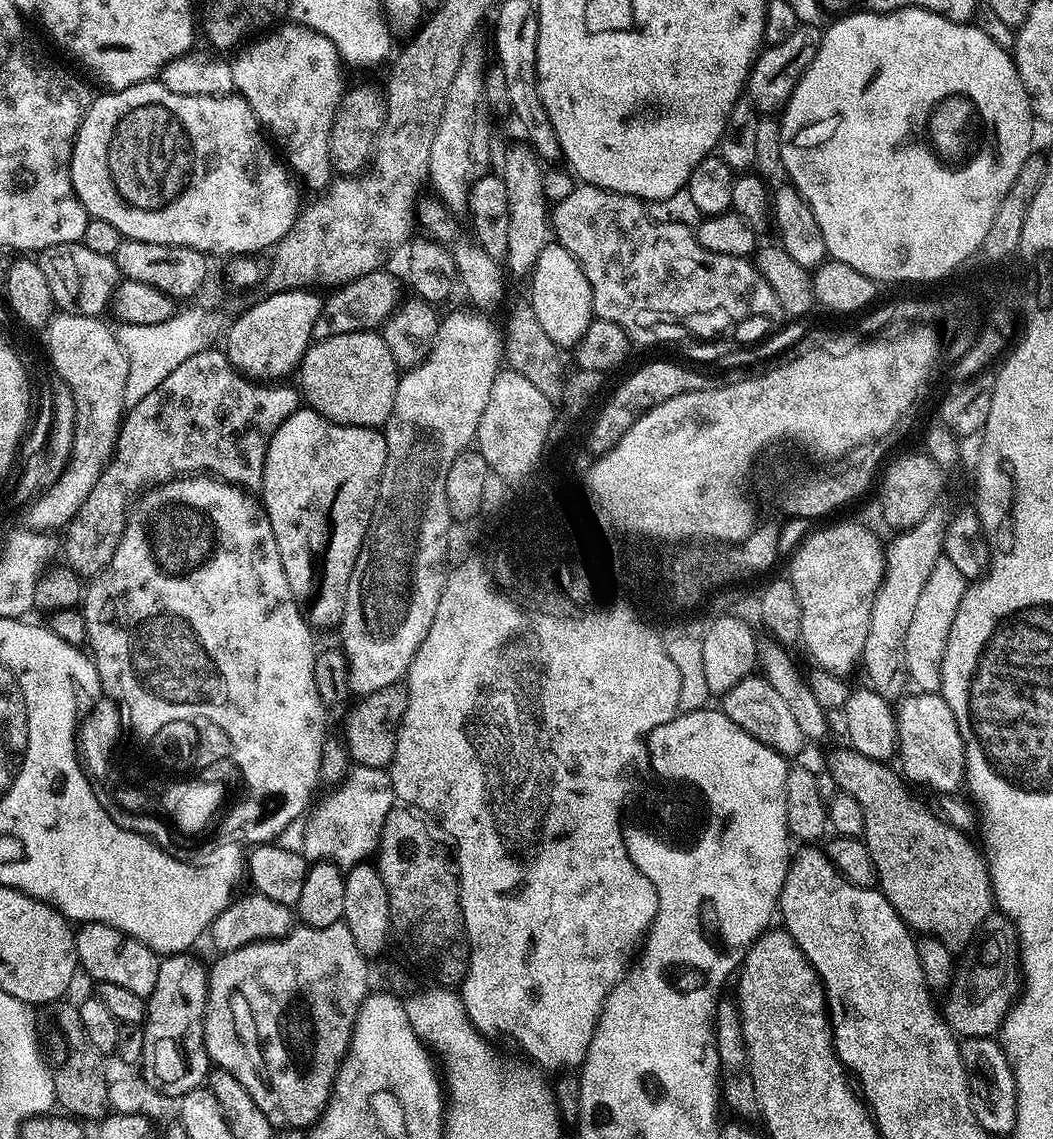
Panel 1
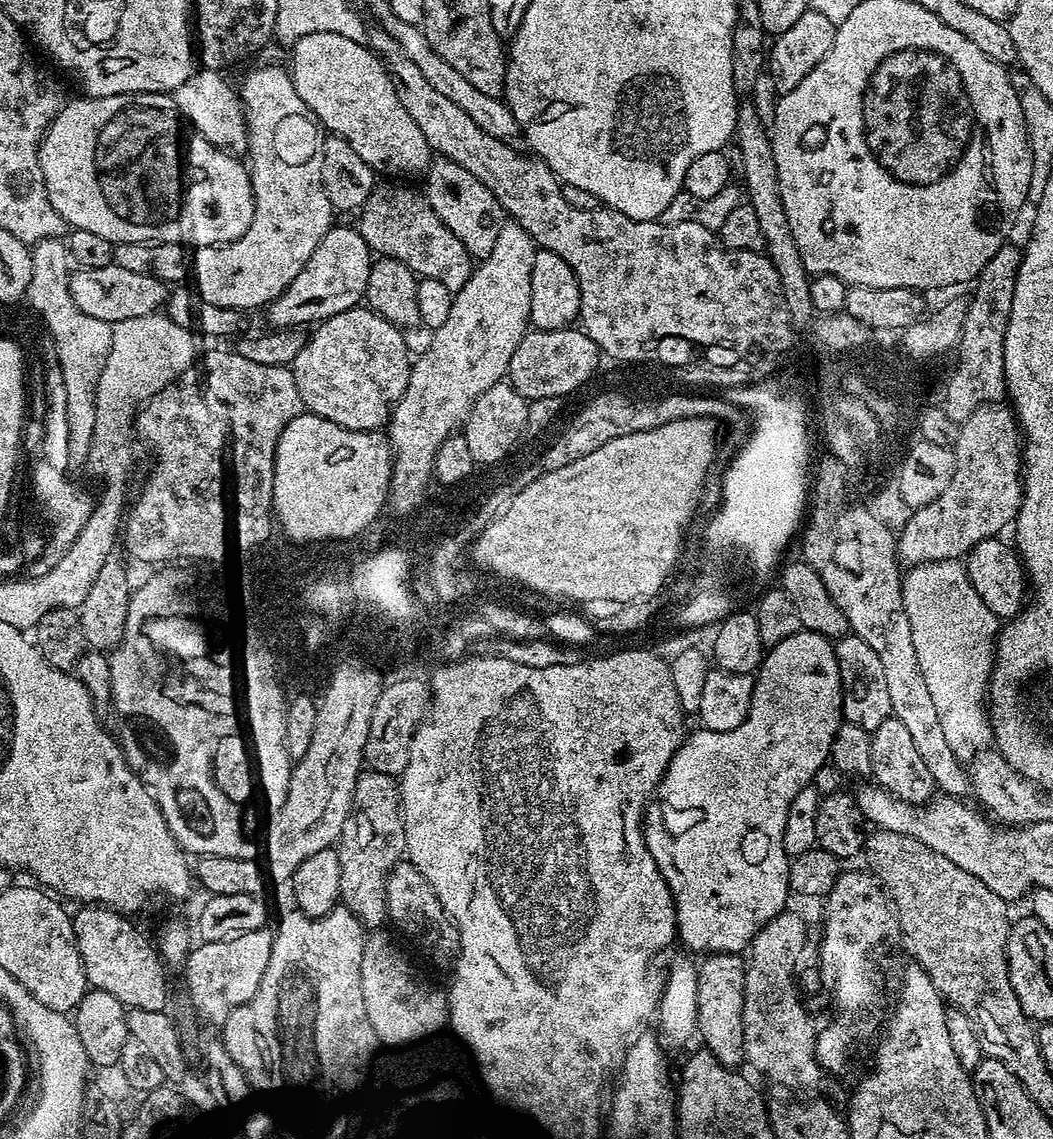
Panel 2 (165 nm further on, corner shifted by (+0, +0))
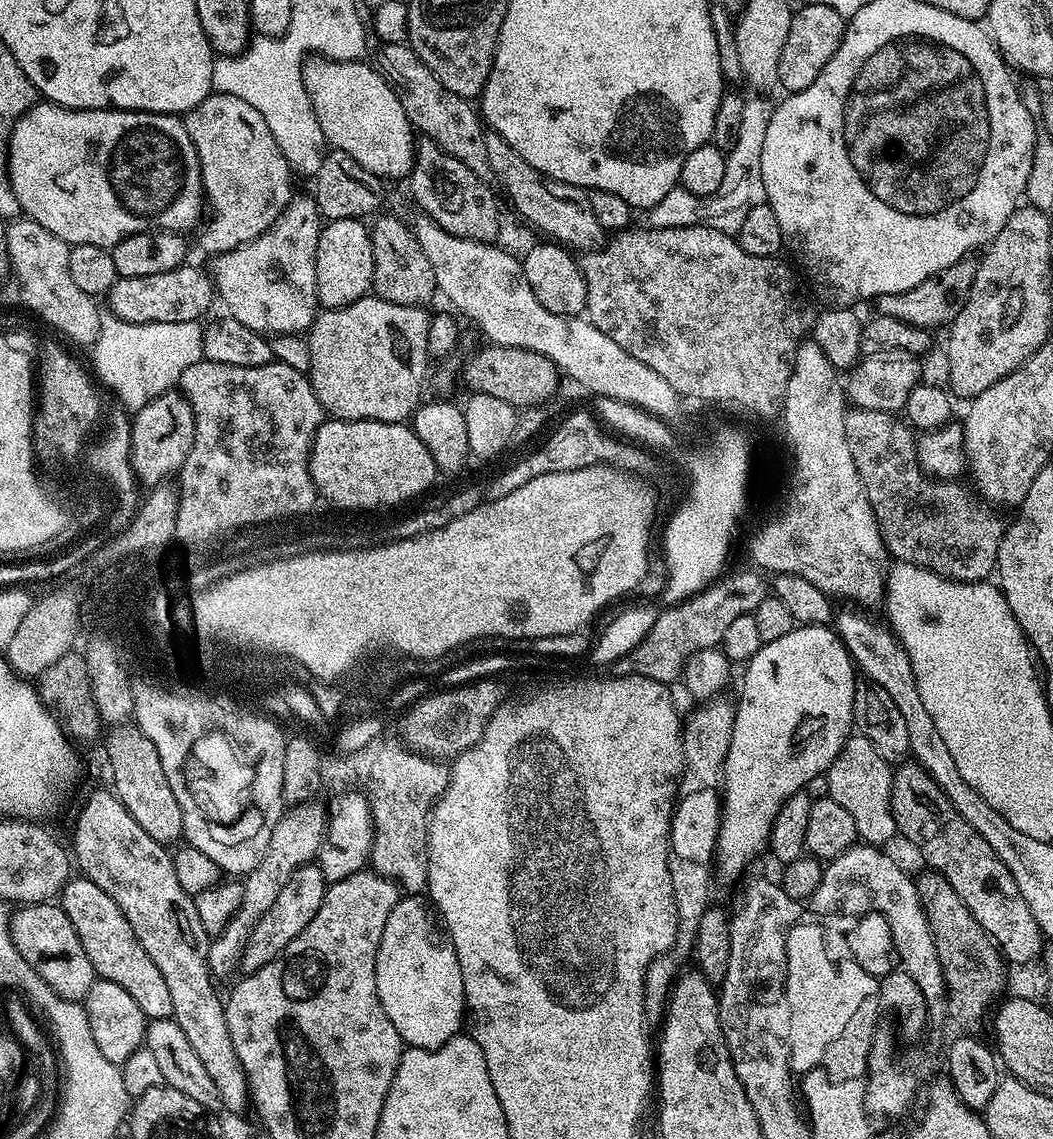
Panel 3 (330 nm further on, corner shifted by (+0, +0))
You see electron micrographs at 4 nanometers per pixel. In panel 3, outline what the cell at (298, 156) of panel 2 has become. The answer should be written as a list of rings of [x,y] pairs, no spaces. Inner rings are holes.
[[[293,195],[292,201],[268,231],[249,244],[221,252],[210,267],[215,291],[228,307],[227,315],[255,332],[275,338],[304,334],[318,315],[316,251],[322,217],[311,195]]]

